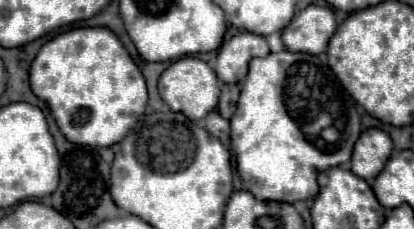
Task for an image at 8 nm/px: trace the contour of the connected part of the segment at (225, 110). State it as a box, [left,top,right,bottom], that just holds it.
[218,84,240,118]

